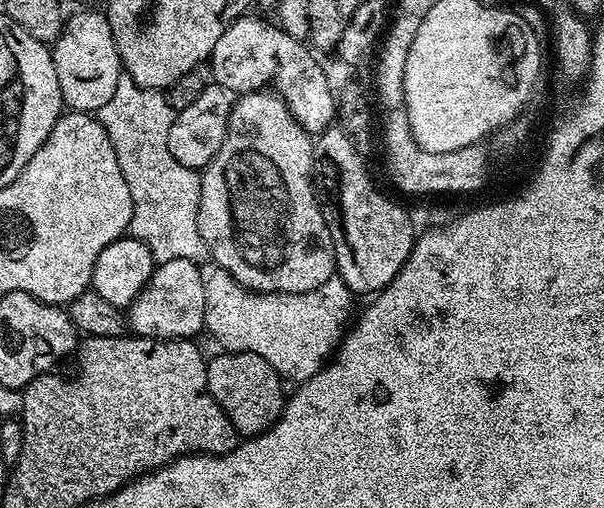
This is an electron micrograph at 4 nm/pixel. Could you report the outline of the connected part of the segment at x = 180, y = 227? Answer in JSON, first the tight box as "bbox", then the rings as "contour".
{"bbox":[97,77,208,264],"contour":[[[126,77],[120,78],[112,99],[97,112],[100,125],[109,133],[113,153],[117,153],[117,165],[121,165],[125,185],[129,185],[135,202],[130,234],[149,245],[156,264],[174,259],[203,261],[208,258],[205,241],[201,241],[201,229],[197,229],[200,172],[181,165],[181,161],[169,153],[167,138],[176,114],[162,90],[138,87]]]}

